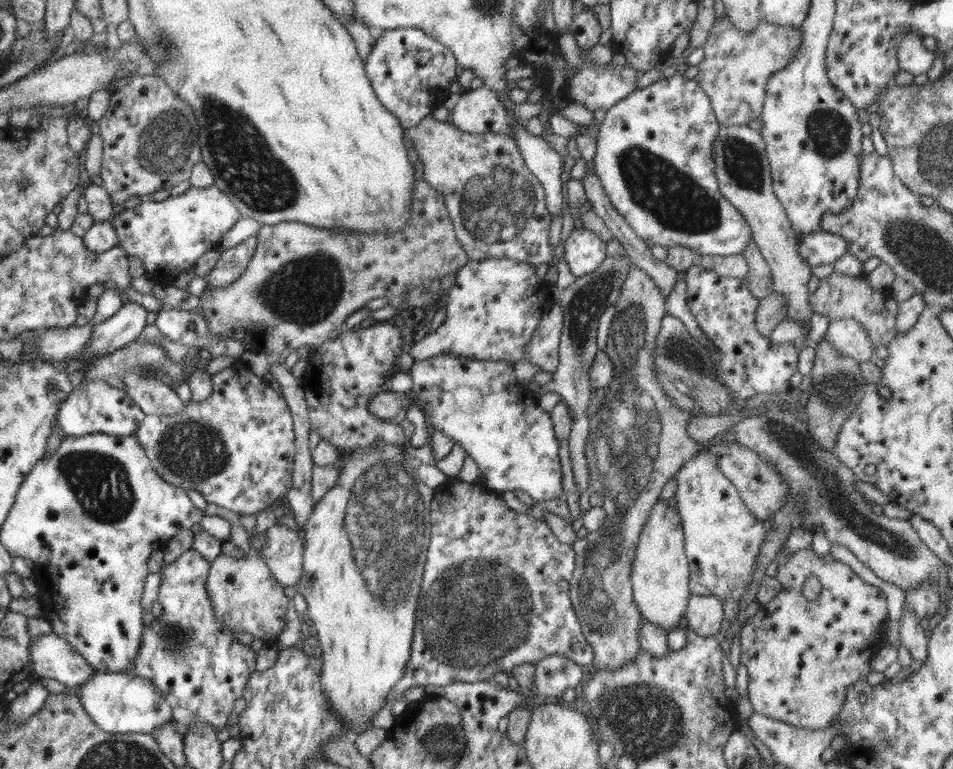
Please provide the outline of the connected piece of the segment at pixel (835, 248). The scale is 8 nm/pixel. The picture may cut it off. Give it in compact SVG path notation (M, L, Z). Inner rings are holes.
M830 232L803 234L798 241L800 256L812 267L833 264L842 254L849 252L846 239Z

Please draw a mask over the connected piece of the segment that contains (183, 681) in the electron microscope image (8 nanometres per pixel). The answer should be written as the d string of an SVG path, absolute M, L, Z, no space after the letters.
M193 549L184 552L174 562L163 565L157 598L163 613L155 618L150 626L144 626L133 669L125 673L153 682L163 694L164 700L172 707L173 720L176 722L187 727L194 723L208 723L220 730L226 726L226 720L236 700L243 697L244 687L250 675L256 671L257 654L250 646L242 645L236 634L218 623L205 585L208 572L210 563Z

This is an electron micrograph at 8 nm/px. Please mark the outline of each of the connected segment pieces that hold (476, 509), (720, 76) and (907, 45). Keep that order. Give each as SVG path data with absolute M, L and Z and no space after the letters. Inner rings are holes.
M457 476L453 479L447 478L447 482L440 487L439 492L440 494L430 504L430 548L428 556L426 556L426 564L424 564L424 574L421 582L422 594L418 596L418 606L415 610L416 624L414 624L411 655L404 669L403 677L390 689L385 702L402 700L404 692L408 688L417 686L417 684L421 684L425 688L429 684L432 686L446 686L453 682L489 682L497 672L509 672L527 662L534 665L545 656L564 656L583 668L591 666L594 653L586 637L584 637L569 595L569 580L576 568L573 546L560 542L542 519L534 517L530 512L526 514L516 513L514 509L507 506L500 492L484 490L477 481L468 483Z
M725 15L716 19L704 44L704 59L698 65L698 75L693 80L708 95L720 125L747 125L763 114L768 80L792 62L800 49L800 34L776 34L777 26L762 19L762 24L752 34L734 28Z
M906 34L904 40L898 44L898 62L900 70L906 71L914 77L927 74L935 59L934 51L927 50L923 40L916 34Z

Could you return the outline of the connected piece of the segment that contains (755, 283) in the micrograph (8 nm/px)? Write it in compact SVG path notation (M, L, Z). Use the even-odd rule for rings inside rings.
M752 238L744 249L742 256L749 266L745 278L749 282L750 293L757 299L763 299L773 293L773 276L770 267Z

